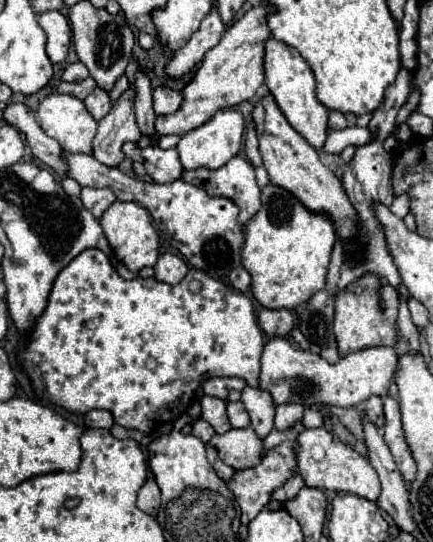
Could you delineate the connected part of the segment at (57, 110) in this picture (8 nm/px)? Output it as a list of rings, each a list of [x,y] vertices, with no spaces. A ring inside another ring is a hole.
[[[50,94],[48,98],[44,98],[40,102],[36,116],[38,116],[38,122],[40,122],[42,130],[48,136],[56,138],[66,152],[70,152],[70,154],[92,154],[94,152],[92,150],[92,140],[96,136],[98,124],[90,116],[90,112],[86,110],[82,100],[78,100],[70,94]]]

